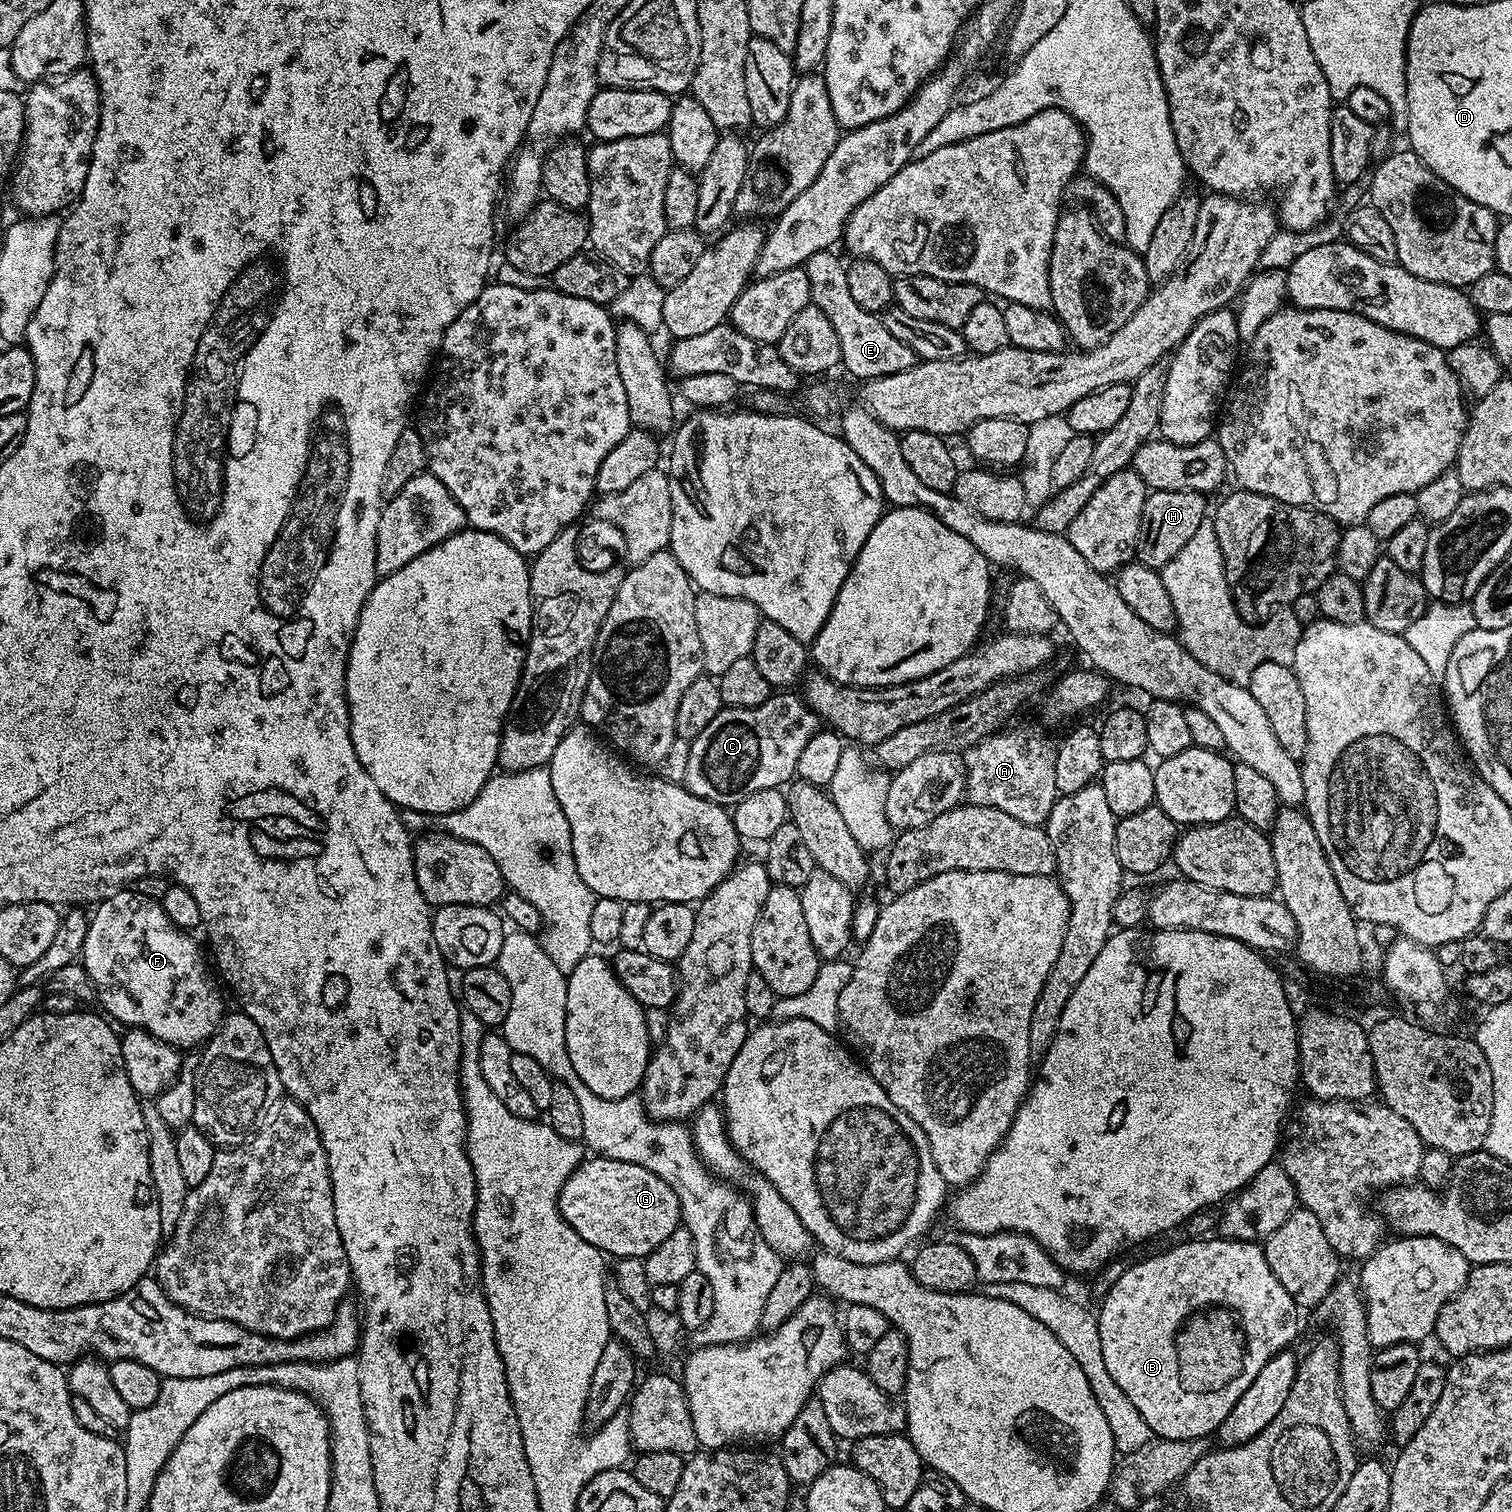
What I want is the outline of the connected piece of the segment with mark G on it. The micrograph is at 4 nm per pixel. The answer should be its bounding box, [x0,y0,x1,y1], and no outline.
[558,1155,682,1258]

